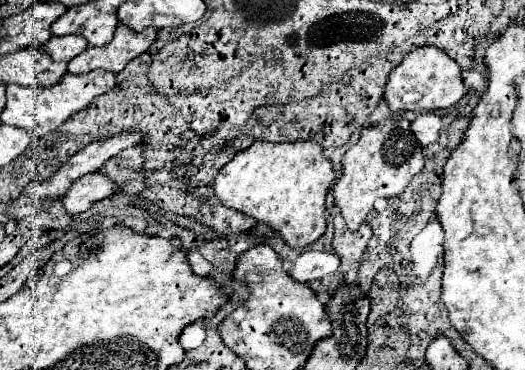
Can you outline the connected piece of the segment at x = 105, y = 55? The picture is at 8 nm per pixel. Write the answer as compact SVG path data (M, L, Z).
M121 23L117 25L111 43L101 47L89 47L81 55L73 57L69 61L69 73L89 73L93 69L119 73L131 59L135 59L151 47L155 35L157 31L153 27L147 27L143 33L135 33L131 27Z

